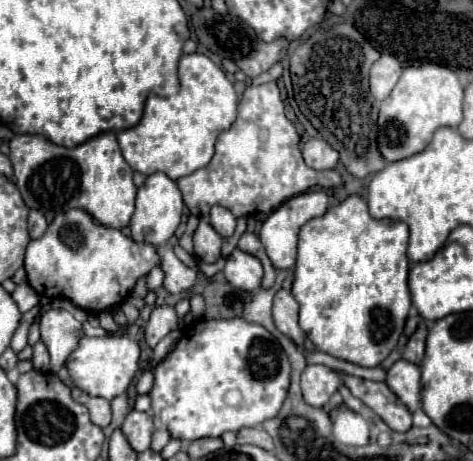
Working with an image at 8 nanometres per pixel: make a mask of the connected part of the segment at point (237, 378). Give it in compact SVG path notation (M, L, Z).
M242 317L234 319L202 319L186 329L176 347L154 367L154 387L150 391L154 415L168 427L170 435L180 441L196 441L202 437L220 437L226 431L258 427L274 419L288 395L290 363L276 337L258 323Z

